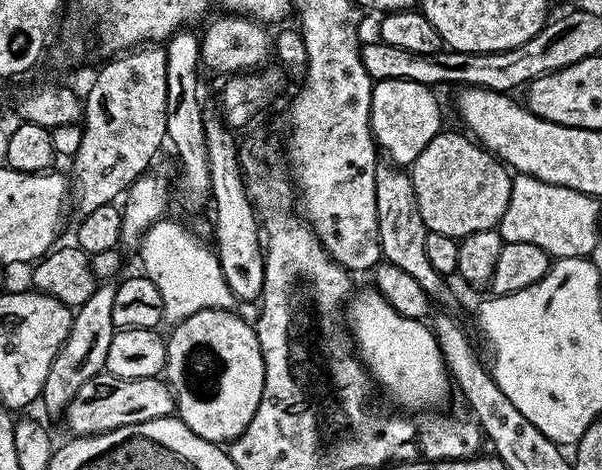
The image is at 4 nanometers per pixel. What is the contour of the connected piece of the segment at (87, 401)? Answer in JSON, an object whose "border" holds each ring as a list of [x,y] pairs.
{"border":[[[102,374],[79,386],[73,403],[67,409],[67,417],[69,416],[69,428],[73,431],[70,433],[74,437],[94,436],[100,432],[110,432],[119,426],[131,426],[156,417],[168,416],[174,408],[172,393],[156,377],[128,380]]]}

